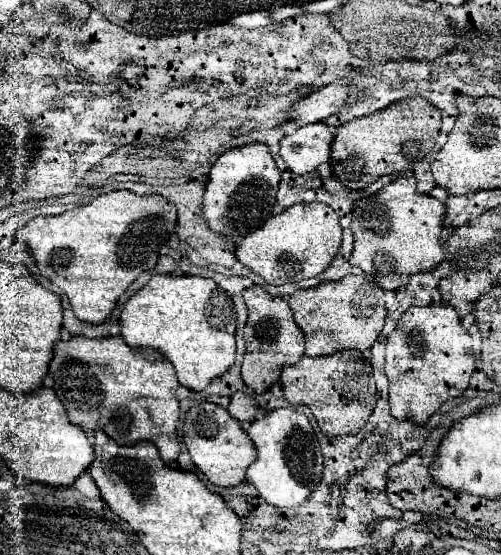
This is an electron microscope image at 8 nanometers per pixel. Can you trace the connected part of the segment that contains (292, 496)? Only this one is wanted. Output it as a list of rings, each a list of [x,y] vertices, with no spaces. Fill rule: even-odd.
[[[280,408],[280,410],[264,414],[262,418],[254,420],[250,424],[244,424],[244,430],[250,436],[250,440],[254,442],[256,452],[258,452],[256,462],[246,470],[246,482],[256,486],[260,496],[268,504],[272,504],[274,508],[302,506],[310,498],[310,494],[316,490],[316,486],[322,478],[322,452],[320,452],[316,434],[314,434],[308,418],[302,412],[294,410],[294,408]]]

